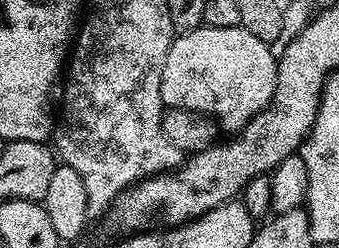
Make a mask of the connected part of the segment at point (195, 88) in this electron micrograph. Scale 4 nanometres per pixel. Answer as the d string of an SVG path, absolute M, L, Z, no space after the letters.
M205 24L192 32L179 34L168 48L168 60L164 60L164 72L160 80L160 96L163 107L206 114L213 118L227 135L237 135L255 116L274 101L278 79L278 59L267 43L256 40L252 32L243 26L212 28Z

